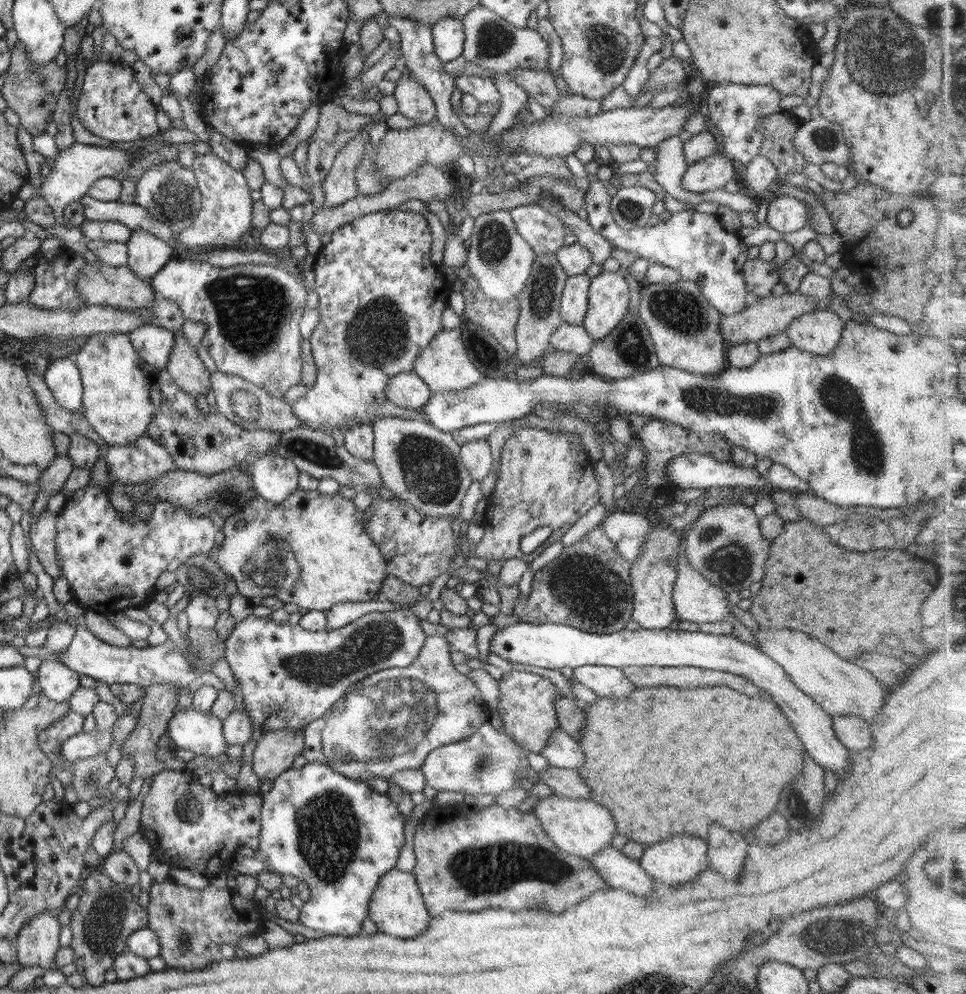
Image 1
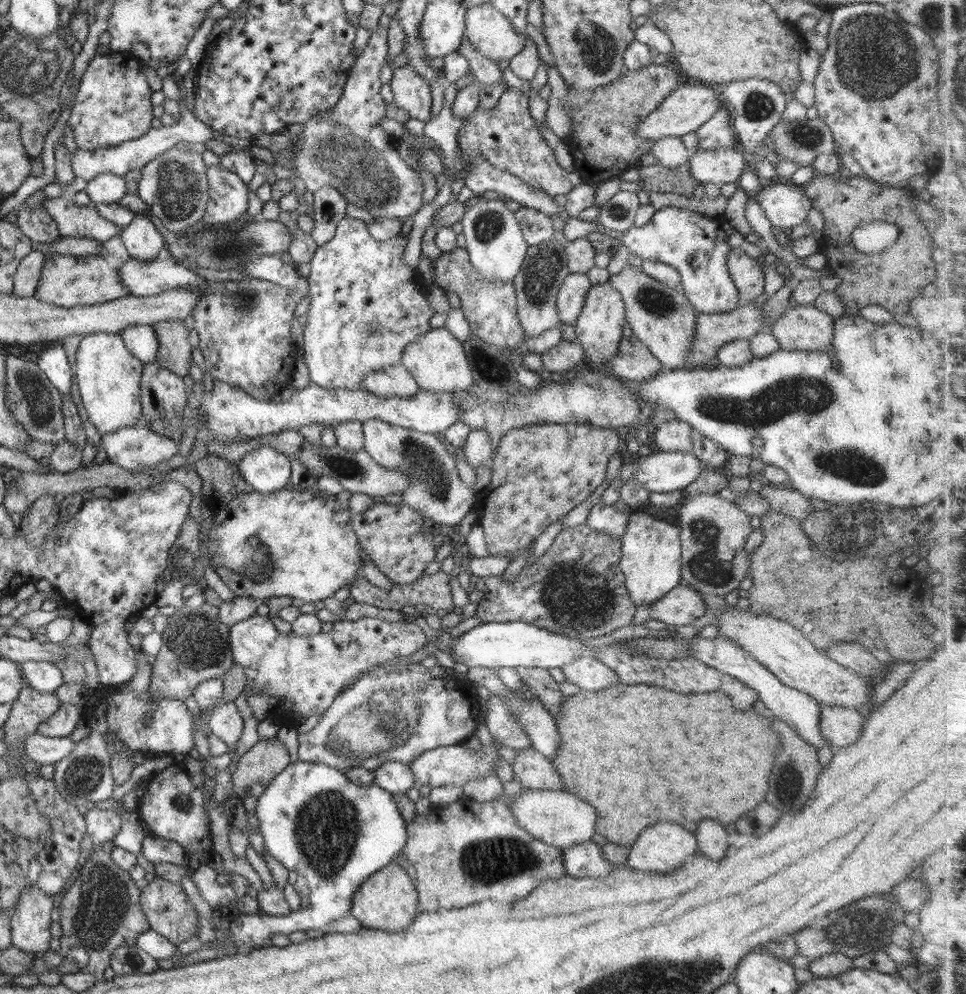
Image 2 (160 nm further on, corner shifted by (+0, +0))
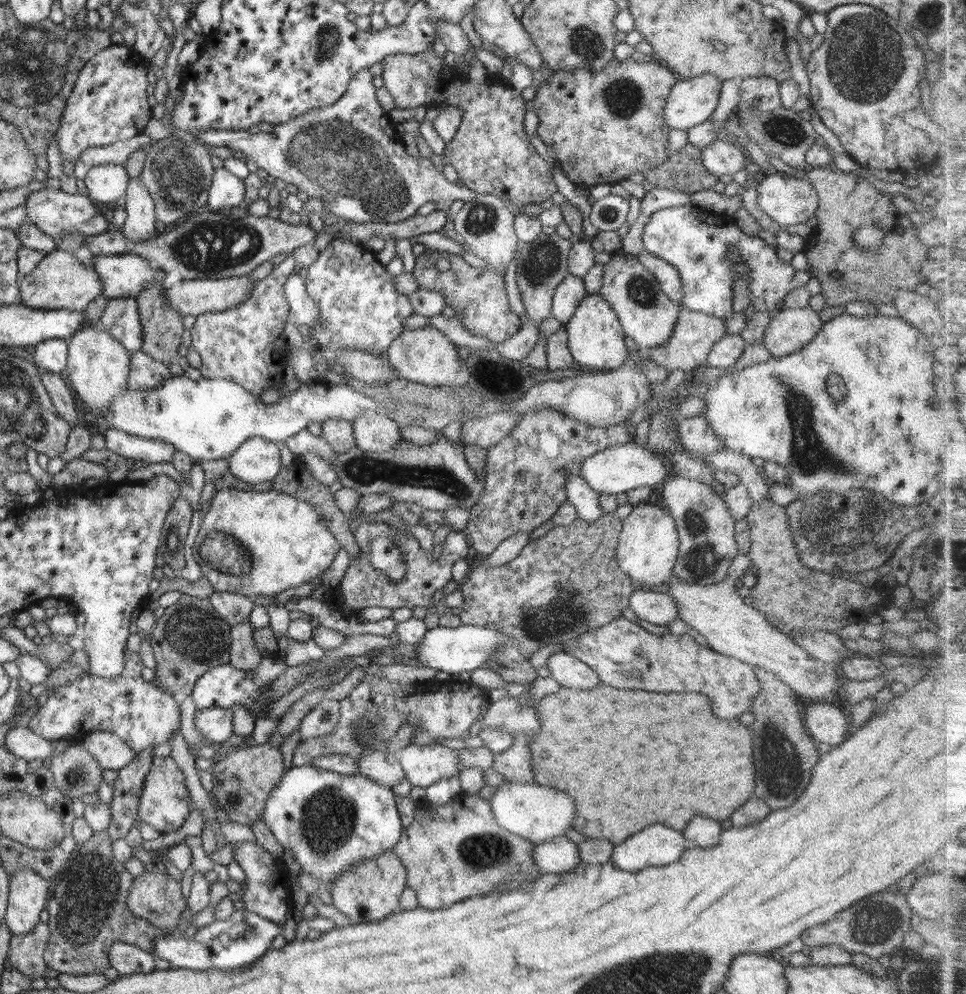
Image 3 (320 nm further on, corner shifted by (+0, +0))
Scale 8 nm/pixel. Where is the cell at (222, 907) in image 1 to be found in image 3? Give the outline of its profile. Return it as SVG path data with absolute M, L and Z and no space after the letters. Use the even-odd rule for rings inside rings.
M145 871L142 876L133 880L128 894L128 911L136 917L149 920L156 928L170 933L176 930L182 912L187 907L186 900L181 894L181 884L167 872Z

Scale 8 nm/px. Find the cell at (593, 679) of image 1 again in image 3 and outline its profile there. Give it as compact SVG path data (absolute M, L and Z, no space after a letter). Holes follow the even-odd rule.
M564 651L549 656L546 666L552 678L562 687L590 690L602 683L592 668Z

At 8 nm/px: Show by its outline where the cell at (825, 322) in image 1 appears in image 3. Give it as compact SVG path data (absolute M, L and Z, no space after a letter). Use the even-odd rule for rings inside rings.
M810 306L806 308L780 307L770 319L761 342L772 357L797 352L821 330L824 322Z

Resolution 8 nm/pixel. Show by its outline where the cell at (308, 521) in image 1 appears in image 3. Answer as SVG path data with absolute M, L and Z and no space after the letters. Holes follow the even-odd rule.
M240 489L220 490L212 506L205 508L204 519L198 530L193 548L196 562L205 568L201 574L218 592L231 592L250 597L275 594L289 589L316 583L317 576L329 568L338 550L342 548L336 537L329 532L327 521L319 517L312 505L282 492L244 492Z

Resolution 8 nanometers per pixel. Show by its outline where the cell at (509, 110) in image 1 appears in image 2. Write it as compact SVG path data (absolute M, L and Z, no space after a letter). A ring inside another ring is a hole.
M466 37L462 39L457 50L468 60L469 68L473 78L481 82L481 86L495 85L501 80L504 80L502 71L504 66L487 59L477 48L474 48Z

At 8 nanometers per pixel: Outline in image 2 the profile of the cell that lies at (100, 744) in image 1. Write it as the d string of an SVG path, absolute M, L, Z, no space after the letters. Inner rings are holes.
M36 732L25 738L23 750L34 762L49 770L55 762L71 756L73 750L80 745L72 741L69 736L50 738Z

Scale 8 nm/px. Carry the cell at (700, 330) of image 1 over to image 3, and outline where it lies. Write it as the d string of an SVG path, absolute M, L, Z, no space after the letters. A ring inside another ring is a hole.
M614 253L610 261L603 264L602 286L598 292L617 314L625 336L635 340L640 349L651 349L664 344L672 334L676 317L682 305L670 300L659 287L656 277L644 268L637 257Z

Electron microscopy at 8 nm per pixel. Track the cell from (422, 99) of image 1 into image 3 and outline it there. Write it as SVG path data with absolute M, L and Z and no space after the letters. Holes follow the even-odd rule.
M433 47L416 54L390 54L385 56L381 63L383 86L392 95L396 107L428 106L431 109L437 106L457 106L463 112L455 137L445 146L443 158L456 169L464 187L477 194L500 197L516 212L519 212L522 206L541 204L557 191L549 165L537 154L524 131L526 100L522 97L521 90L515 89L509 82L505 83L500 74L490 73L483 83L471 81L468 76L455 72L443 59L436 56Z

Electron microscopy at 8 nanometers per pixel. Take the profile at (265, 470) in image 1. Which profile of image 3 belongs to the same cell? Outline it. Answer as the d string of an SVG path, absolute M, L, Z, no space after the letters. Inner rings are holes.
M258 436L248 438L227 458L230 472L250 484L270 482L282 466L277 445Z

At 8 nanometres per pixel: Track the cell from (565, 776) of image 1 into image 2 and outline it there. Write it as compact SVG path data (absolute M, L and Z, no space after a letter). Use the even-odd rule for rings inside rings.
M532 747L517 749L517 755L511 765L517 778L516 780L519 780L526 788L534 790L563 790L563 782L561 782L558 772L555 771L551 760Z

